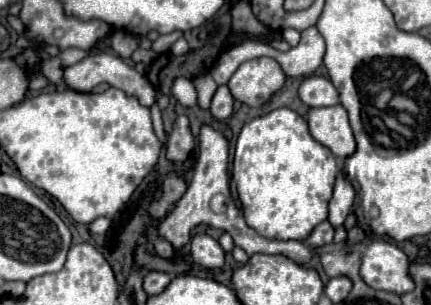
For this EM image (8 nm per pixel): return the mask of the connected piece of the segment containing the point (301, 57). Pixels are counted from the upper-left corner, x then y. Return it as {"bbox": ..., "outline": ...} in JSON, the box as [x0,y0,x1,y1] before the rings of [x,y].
{"bbox":[268,27,324,77],"outline":[[[308,27],[302,33],[300,43],[290,51],[282,53],[278,49],[268,49],[268,53],[270,57],[278,59],[288,77],[304,77],[312,75],[320,67],[324,57],[324,39],[316,27]]]}

